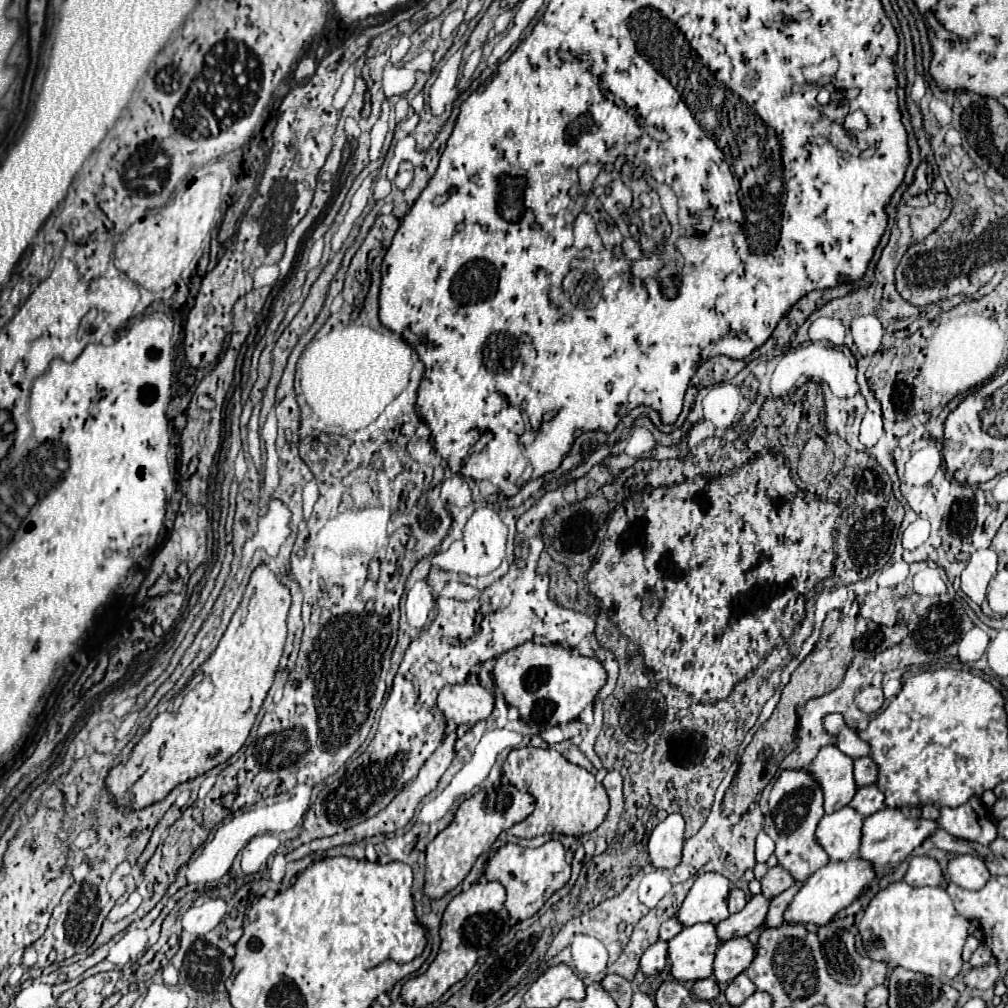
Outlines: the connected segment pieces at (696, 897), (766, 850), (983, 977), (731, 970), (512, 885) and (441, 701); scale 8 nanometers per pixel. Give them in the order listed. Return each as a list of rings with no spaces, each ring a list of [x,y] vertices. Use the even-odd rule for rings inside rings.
[[[700,874],[676,914],[678,922],[682,926],[692,926],[698,922],[710,922],[716,926],[730,916],[726,908],[728,892],[730,882],[722,874]]]
[[[760,832],[756,838],[756,862],[766,862],[774,852],[774,842],[768,834]]]
[[[986,964],[986,966],[982,966],[982,968],[972,968],[972,970],[966,974],[964,982],[966,982],[966,986],[970,986],[970,988],[988,990],[988,988],[992,988],[992,986],[996,984],[998,976],[1000,976],[998,966],[996,966],[996,964]]]
[[[732,938],[722,942],[716,950],[714,978],[720,984],[732,982],[740,972],[744,972],[754,960],[754,944],[748,938]]]
[[[550,840],[540,848],[520,848],[516,844],[504,844],[486,864],[484,876],[496,880],[506,888],[506,910],[516,920],[534,916],[544,902],[558,892],[570,880],[570,864],[564,860],[564,848],[558,840]]]
[[[480,684],[444,686],[438,694],[438,708],[456,724],[476,724],[486,720],[494,710],[494,696]]]

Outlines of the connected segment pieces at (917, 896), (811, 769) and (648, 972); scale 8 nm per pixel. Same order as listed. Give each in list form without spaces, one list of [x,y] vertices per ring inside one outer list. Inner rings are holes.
[[[894,882],[888,888],[880,890],[876,894],[876,898],[870,902],[870,906],[864,912],[862,922],[858,924],[862,942],[868,950],[868,956],[872,960],[882,960],[886,962],[890,968],[902,966],[904,970],[912,970],[912,972],[922,972],[926,976],[938,976],[944,980],[952,980],[960,974],[962,970],[962,946],[968,938],[968,920],[962,918],[956,910],[954,904],[950,900],[950,896],[946,894],[946,890],[942,886],[924,886],[924,888],[912,888],[906,882]]]
[[[824,746],[808,766],[808,774],[822,786],[826,814],[844,808],[856,794],[852,760],[836,746]]]
[[[658,940],[644,952],[640,960],[640,970],[644,972],[644,976],[656,976],[666,966],[666,950],[668,950],[668,944]]]

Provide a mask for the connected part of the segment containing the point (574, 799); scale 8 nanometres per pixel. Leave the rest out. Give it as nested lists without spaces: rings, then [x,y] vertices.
[[[518,748],[508,754],[502,764],[504,776],[518,790],[524,790],[536,798],[534,812],[524,820],[514,824],[508,832],[518,838],[536,838],[542,834],[564,834],[582,836],[594,832],[606,818],[610,804],[608,794],[602,784],[594,780],[586,768],[570,764],[560,752],[552,748]]]

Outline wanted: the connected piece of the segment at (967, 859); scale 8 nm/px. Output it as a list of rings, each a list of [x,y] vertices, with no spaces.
[[[972,854],[954,856],[946,866],[946,876],[950,882],[966,888],[966,890],[980,890],[988,878],[990,872],[984,866],[984,862]]]

